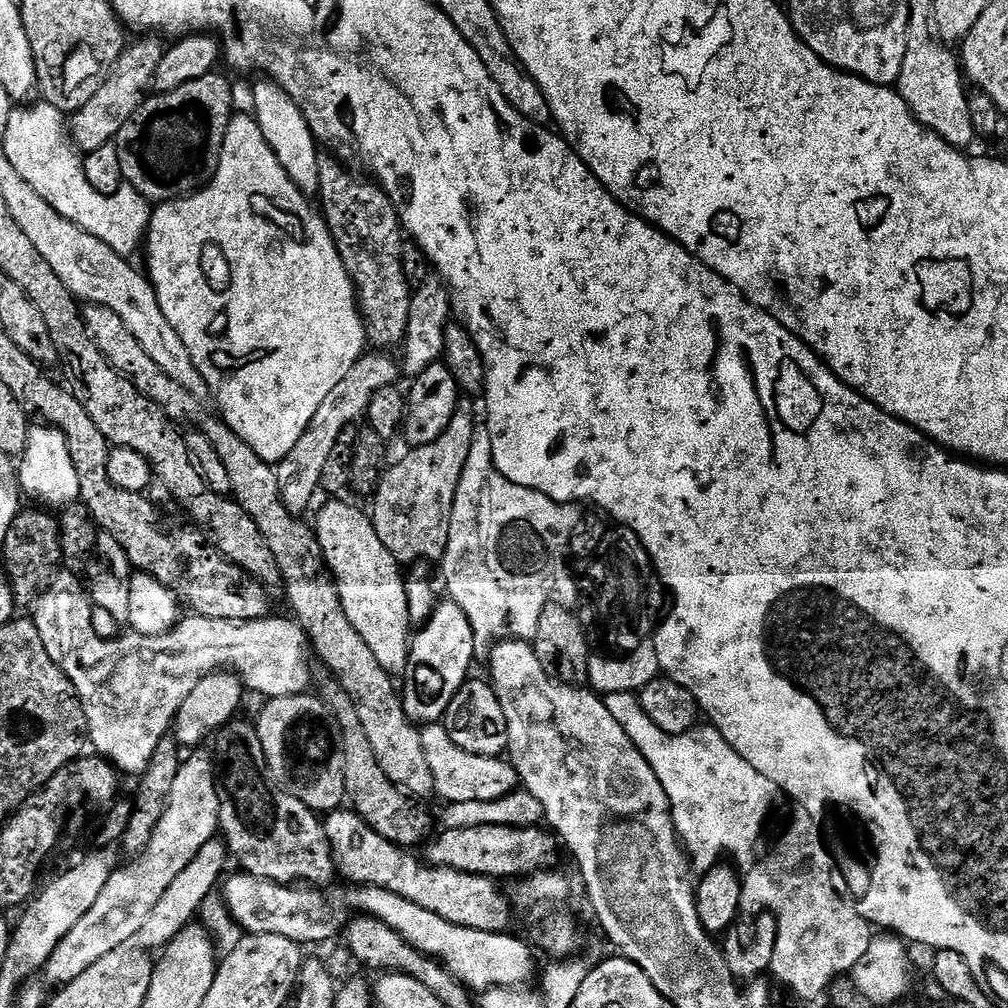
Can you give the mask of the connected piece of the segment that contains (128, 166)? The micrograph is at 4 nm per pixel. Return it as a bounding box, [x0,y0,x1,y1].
[114,70,234,202]

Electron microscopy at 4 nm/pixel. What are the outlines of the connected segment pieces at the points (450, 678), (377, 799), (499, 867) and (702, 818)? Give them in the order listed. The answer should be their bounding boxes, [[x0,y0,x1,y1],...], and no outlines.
[[402,602,476,725],[322,678,433,850],[426,822,557,878],[603,693,778,873]]

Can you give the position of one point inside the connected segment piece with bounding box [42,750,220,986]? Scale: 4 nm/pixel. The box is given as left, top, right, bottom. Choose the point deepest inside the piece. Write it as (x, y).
(192, 819)

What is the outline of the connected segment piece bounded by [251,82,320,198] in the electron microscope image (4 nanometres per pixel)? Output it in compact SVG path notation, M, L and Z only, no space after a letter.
M263 82L252 92L252 108L254 119L262 130L262 138L274 150L278 162L282 162L282 170L290 174L294 186L305 196L312 198L320 191L318 186L318 141L316 135L310 130L302 110L290 99L284 95L279 88L271 83Z

